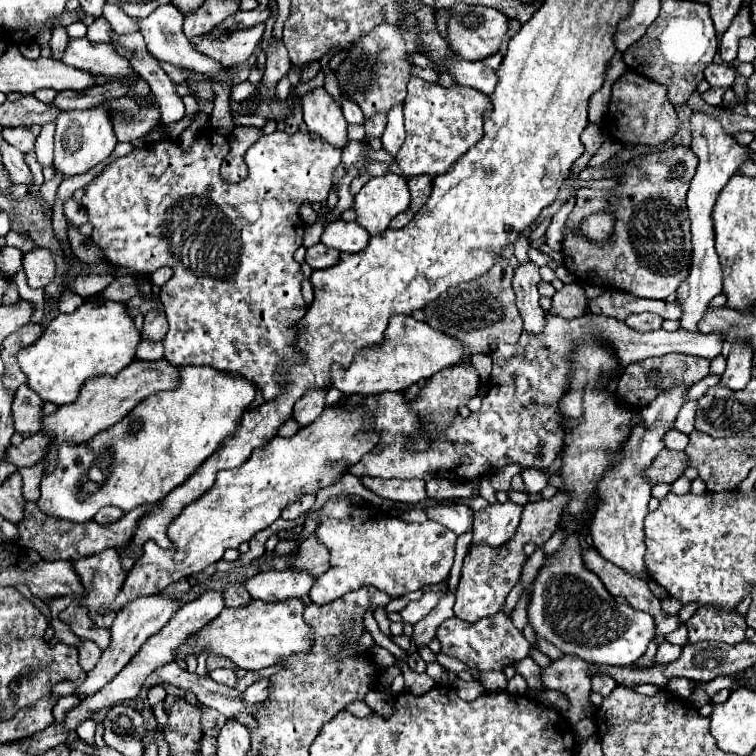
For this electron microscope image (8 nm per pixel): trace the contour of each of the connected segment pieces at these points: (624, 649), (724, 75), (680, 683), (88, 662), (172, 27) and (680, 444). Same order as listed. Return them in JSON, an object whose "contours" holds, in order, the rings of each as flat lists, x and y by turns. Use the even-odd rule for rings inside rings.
{"contours":[[[565,529,569,531,569,539,535,579,535,589,527,607,529,623,533,629,541,629,543,637,557,643,561,651,577,653,579,657,591,661,595,657,595,641,601,641,599,665,633,665,655,639,655,621,649,613,631,609,629,605,621,605,613,599,599,577,583,567,577,529]],[[711,63,705,71,705,79,711,87,731,87,735,80,735,69,727,63]],[[671,677,669,683,667,683,667,687,669,687,671,693,675,693,675,695,681,697,681,699,687,699,687,697,693,693,693,689,691,689,691,680,687,678]],[[81,641,79,643,79,664,86,672,92,670,101,657,99,647,93,641]],[[161,5,159,9,155,9,149,17,145,19,135,19,139,25,141,35,145,37,145,43,149,47,149,53,155,55,155,59,159,61,167,61,175,67,185,67,185,69,193,69,197,73,215,73,219,71,221,63,215,63,213,59,207,59,203,53,195,51,189,43,189,39,183,33,183,15,179,13,179,9,175,9,173,5]],[[671,429,669,433,665,433,665,439,663,441,665,441,665,447,667,449,679,449,679,451,683,451,683,447,687,445,687,435]]]}

